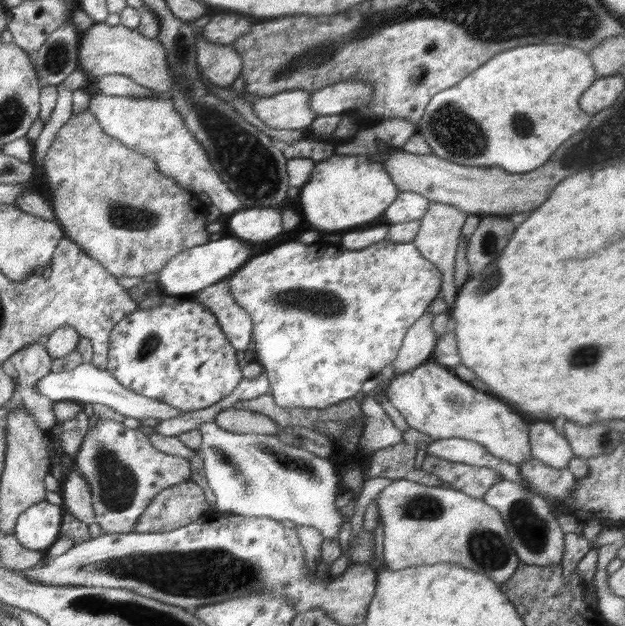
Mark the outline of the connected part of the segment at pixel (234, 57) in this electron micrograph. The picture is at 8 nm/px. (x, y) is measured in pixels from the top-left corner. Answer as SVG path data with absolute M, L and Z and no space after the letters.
M200 32L196 36L196 60L204 76L220 88L231 86L241 74L242 60L231 45L206 42Z

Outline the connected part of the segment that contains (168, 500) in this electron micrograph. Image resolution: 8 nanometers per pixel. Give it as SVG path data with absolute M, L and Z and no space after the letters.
M191 480L184 481L154 496L132 532L165 533L186 526L209 511L203 490Z

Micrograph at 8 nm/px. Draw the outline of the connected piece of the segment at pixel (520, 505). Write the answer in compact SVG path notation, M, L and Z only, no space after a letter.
M503 478L494 486L490 486L490 490L482 496L482 501L498 509L508 529L510 544L514 547L520 562L538 566L562 564L564 532L558 525L558 518L552 515L549 503L542 496L530 492L517 482Z

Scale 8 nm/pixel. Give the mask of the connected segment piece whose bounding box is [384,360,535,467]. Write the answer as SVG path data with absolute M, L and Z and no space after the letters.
M429 360L412 372L398 375L384 392L392 406L404 416L408 425L434 437L435 441L447 438L464 438L484 446L490 454L514 466L535 460L529 444L528 422L504 402L476 392L459 379L450 369Z

